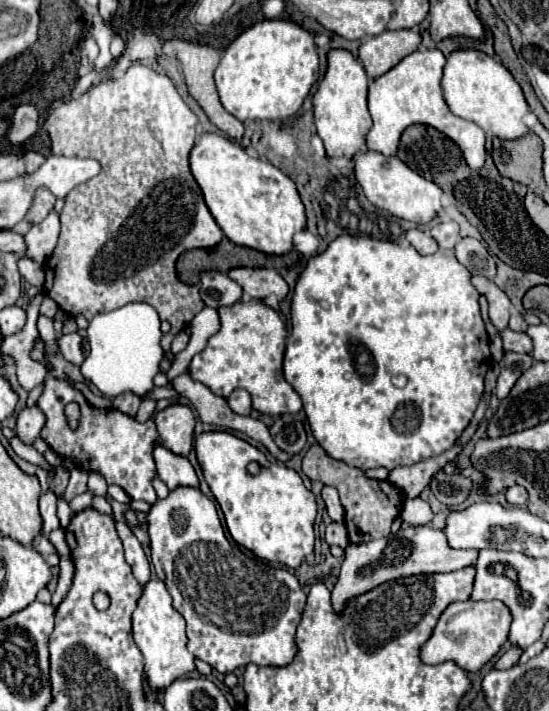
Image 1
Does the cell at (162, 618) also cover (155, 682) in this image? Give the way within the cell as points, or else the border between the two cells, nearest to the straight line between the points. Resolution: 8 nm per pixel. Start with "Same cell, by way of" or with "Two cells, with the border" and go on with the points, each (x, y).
Same cell, by way of (157, 650)

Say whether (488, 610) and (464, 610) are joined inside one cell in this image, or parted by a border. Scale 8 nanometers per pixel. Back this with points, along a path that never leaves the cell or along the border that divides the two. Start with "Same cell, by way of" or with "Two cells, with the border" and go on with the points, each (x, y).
Same cell, by way of (479, 620)

